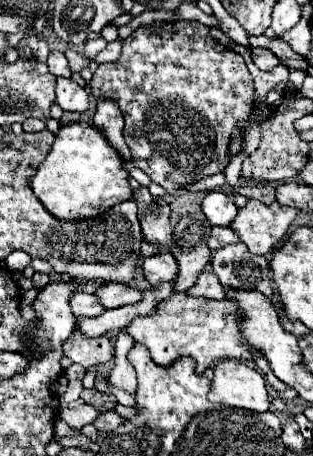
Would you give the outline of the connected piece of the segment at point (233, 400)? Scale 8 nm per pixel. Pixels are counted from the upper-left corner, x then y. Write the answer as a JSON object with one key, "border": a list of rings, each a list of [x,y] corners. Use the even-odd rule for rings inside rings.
{"border":[[[222,360],[216,364],[208,400],[252,412],[270,410],[266,380],[240,360]]]}

